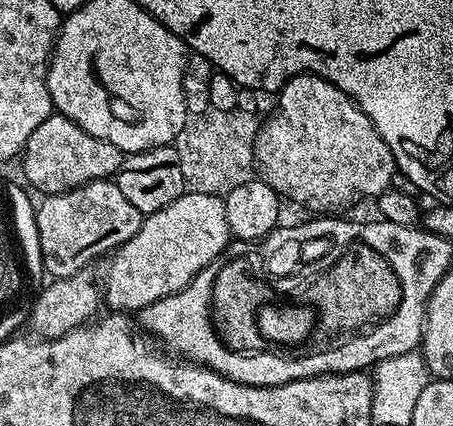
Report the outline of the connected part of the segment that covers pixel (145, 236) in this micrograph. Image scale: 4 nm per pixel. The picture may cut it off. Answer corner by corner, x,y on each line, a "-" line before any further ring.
187,190
176,201
164,205
164,209
153,211
143,218
140,229
122,246
109,256
108,274
104,279
104,303
114,313
137,313
148,305
160,301
183,289
232,241
228,229
228,217
224,213
225,198
221,195
209,195

